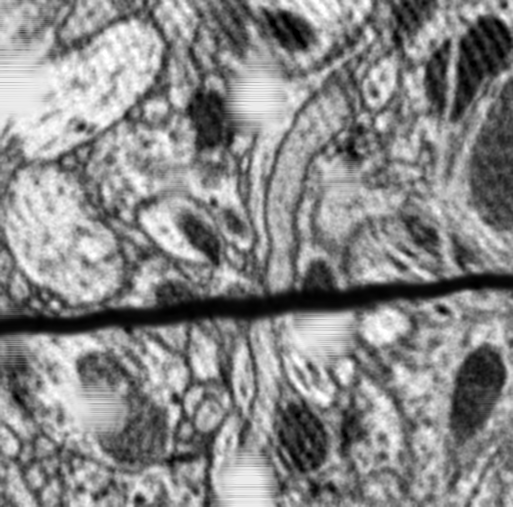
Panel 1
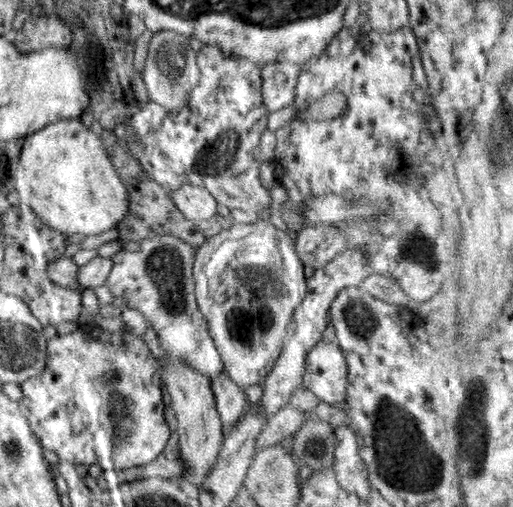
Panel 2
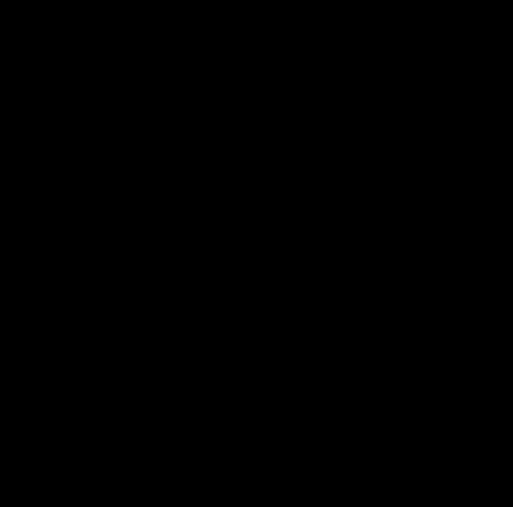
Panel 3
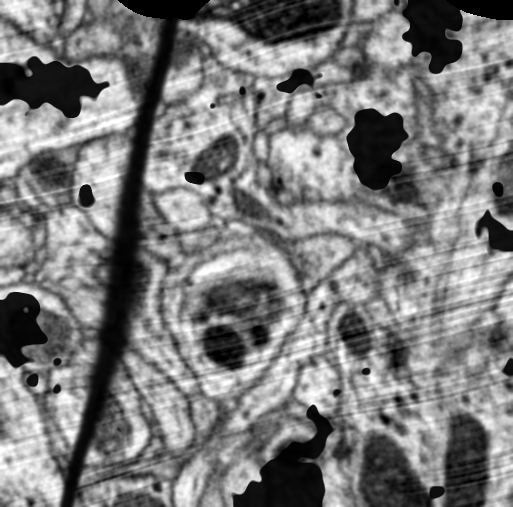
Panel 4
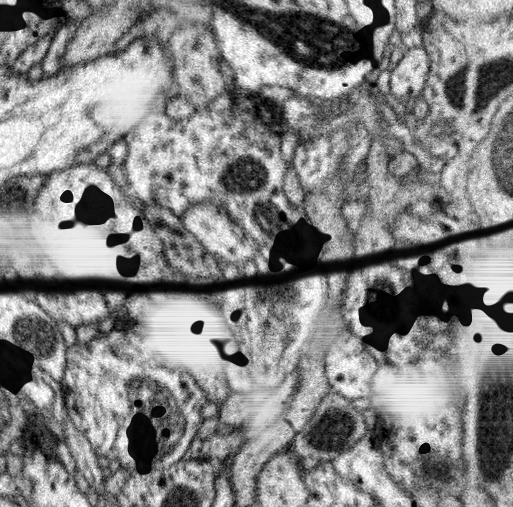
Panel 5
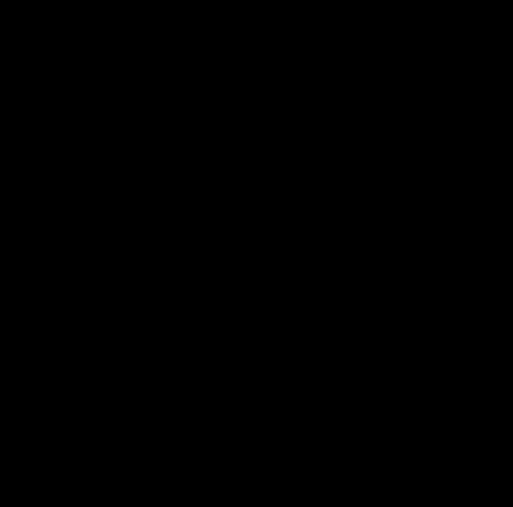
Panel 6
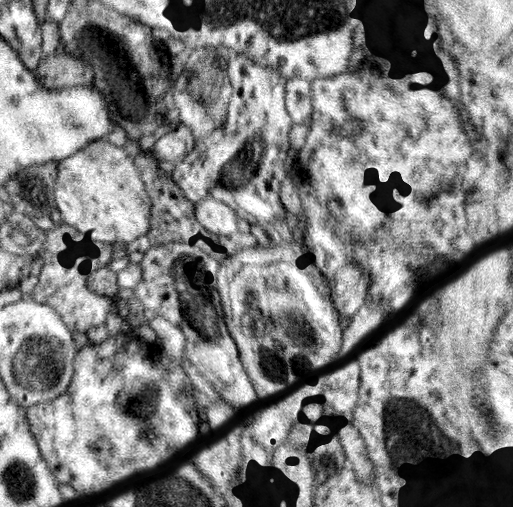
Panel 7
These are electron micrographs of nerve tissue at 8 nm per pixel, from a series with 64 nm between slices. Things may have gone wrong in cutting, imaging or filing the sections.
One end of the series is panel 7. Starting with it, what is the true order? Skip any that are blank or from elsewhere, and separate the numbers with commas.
7, 2, 4, 5, 1

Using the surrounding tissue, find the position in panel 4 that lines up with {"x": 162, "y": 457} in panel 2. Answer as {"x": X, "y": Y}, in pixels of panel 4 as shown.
{"x": 141, "y": 454}

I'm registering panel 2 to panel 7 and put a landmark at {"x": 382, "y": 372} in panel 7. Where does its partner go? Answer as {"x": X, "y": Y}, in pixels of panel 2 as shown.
{"x": 370, "y": 366}

